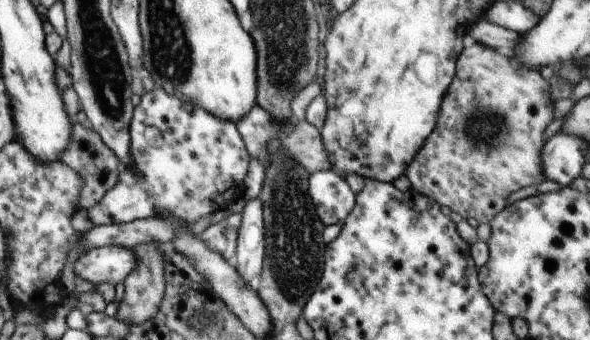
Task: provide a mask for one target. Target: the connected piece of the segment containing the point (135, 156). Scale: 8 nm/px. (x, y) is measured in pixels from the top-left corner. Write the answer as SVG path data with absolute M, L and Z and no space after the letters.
M161 88L146 91L134 106L129 125L131 136L131 162L127 168L119 167L118 182L93 208L87 210L92 226L125 224L139 219L171 214L189 224L200 218L227 208L229 204L243 199L243 178L249 168L249 152L234 122L223 122L203 108L181 102L175 95Z

